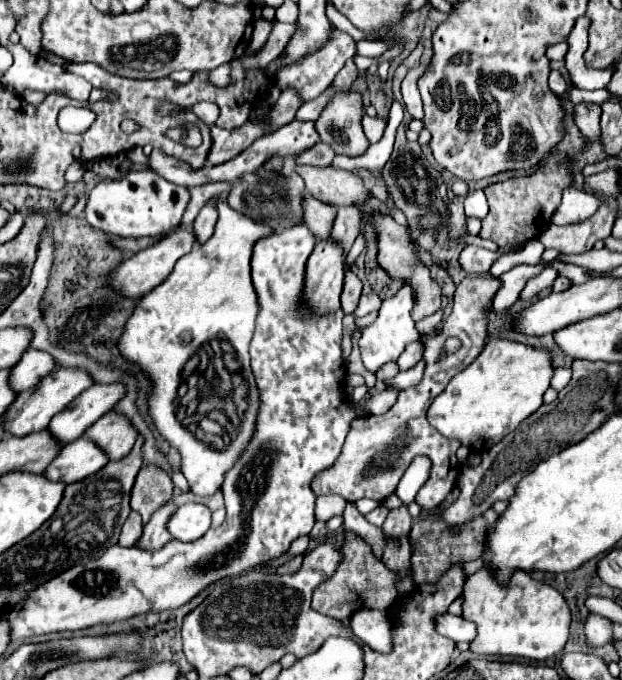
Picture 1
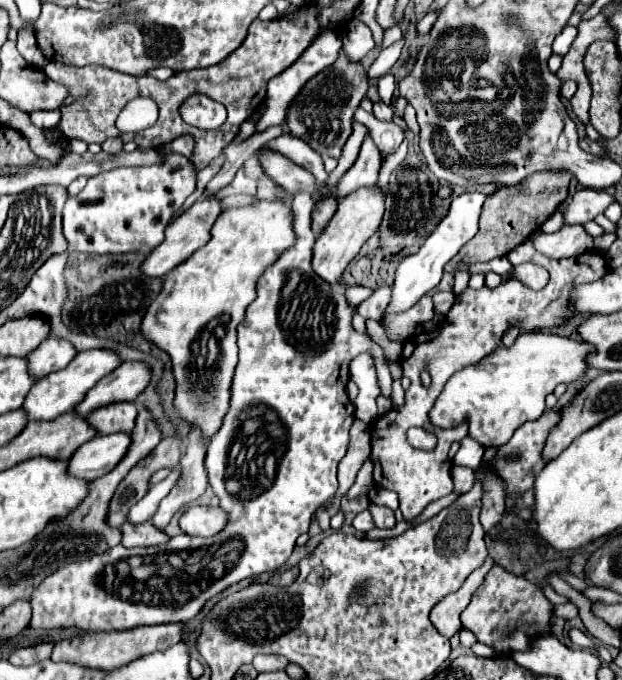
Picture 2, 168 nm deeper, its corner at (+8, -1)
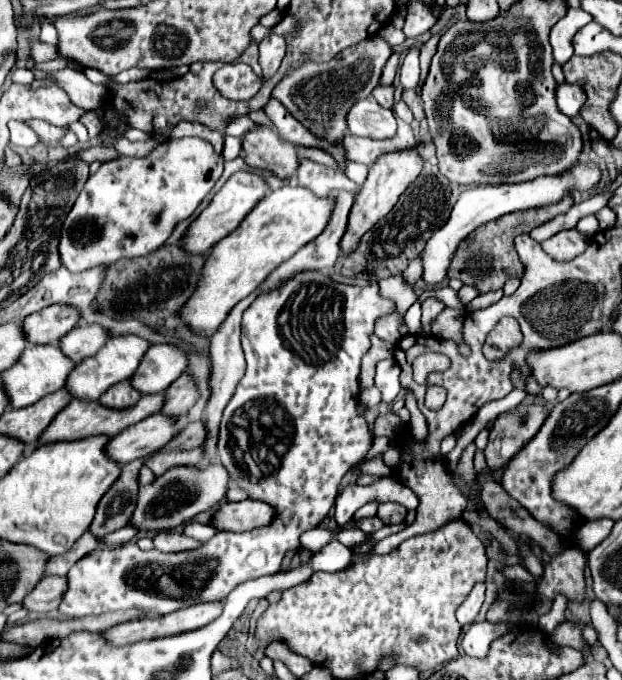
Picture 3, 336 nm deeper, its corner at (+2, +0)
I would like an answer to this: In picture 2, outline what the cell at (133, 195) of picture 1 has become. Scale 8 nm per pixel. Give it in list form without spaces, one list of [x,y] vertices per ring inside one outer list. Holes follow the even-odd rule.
[[[169,153],[165,161],[149,167],[119,167],[89,177],[85,189],[69,197],[63,209],[63,235],[69,253],[107,255],[151,251],[163,243],[165,227],[197,187],[197,169],[179,155]]]

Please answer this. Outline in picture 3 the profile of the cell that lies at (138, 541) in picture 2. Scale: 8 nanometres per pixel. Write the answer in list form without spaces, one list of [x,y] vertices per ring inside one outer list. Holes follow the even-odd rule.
[[[159,530],[153,536],[153,544],[161,552],[181,552],[181,550],[193,550],[193,546],[199,546],[197,540],[175,532],[175,530]]]

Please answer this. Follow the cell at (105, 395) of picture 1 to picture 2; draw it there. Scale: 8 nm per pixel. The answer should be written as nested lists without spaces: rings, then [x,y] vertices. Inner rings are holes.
[[[125,361],[117,371],[101,379],[83,403],[75,409],[81,417],[87,417],[93,409],[105,407],[117,401],[135,401],[151,381],[151,367],[143,361]]]

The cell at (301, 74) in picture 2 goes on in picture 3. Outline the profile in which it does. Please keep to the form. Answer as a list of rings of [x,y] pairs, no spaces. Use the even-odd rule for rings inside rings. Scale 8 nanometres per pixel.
[[[235,118],[227,130],[227,136],[237,136],[243,138],[247,132],[251,132],[255,128],[255,124],[249,118]]]

